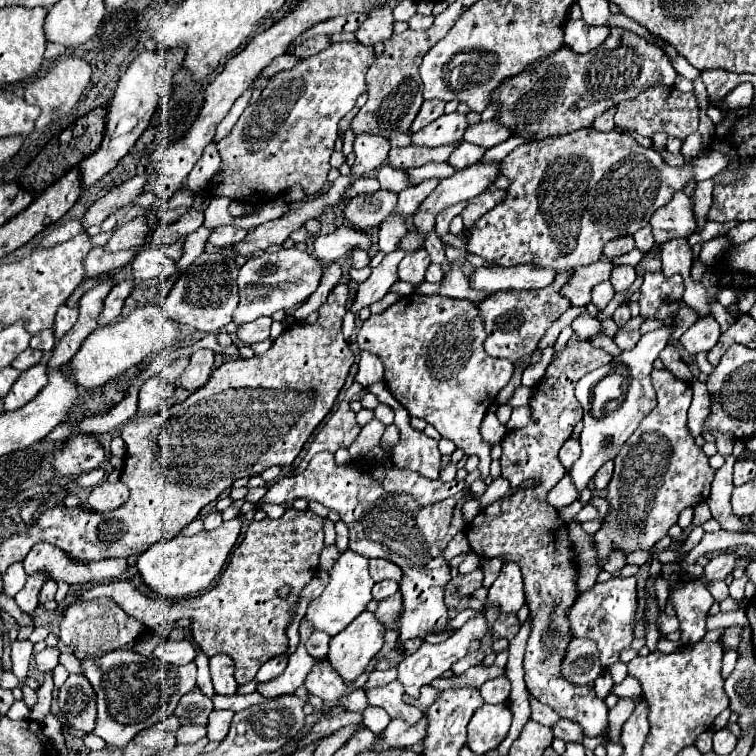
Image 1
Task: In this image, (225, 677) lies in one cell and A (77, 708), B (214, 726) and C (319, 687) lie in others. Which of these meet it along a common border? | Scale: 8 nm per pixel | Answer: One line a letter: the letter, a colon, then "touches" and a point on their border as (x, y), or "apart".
A: apart
B: apart
C: apart

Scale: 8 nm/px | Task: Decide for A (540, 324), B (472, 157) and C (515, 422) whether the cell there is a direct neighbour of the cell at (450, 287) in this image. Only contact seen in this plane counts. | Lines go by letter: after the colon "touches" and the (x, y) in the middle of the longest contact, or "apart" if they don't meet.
A: touches (484, 299)
B: apart
C: apart

